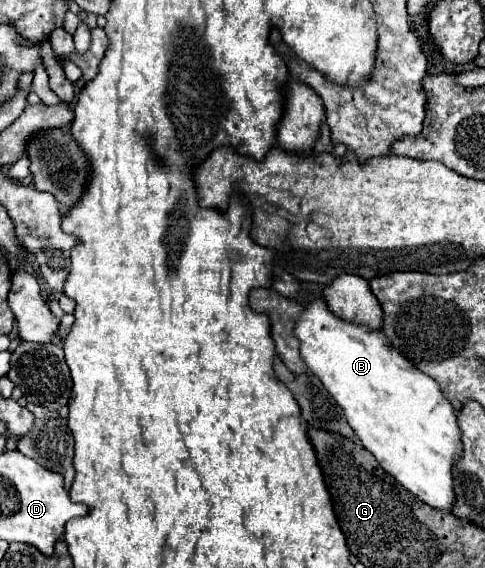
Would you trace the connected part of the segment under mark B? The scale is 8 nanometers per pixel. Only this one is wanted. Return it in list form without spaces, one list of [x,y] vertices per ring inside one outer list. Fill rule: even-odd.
[[[308,297],[304,313],[294,327],[294,335],[300,341],[302,361],[332,395],[336,405],[346,415],[348,425],[352,427],[364,449],[368,449],[376,457],[380,467],[420,501],[436,509],[452,509],[452,465],[460,459],[462,445],[456,413],[450,401],[440,393],[438,383],[416,369],[398,349],[392,349],[392,345],[388,345],[388,339],[384,339],[382,329],[370,331],[360,323],[348,323],[336,317],[326,307],[326,301],[322,297]]]

